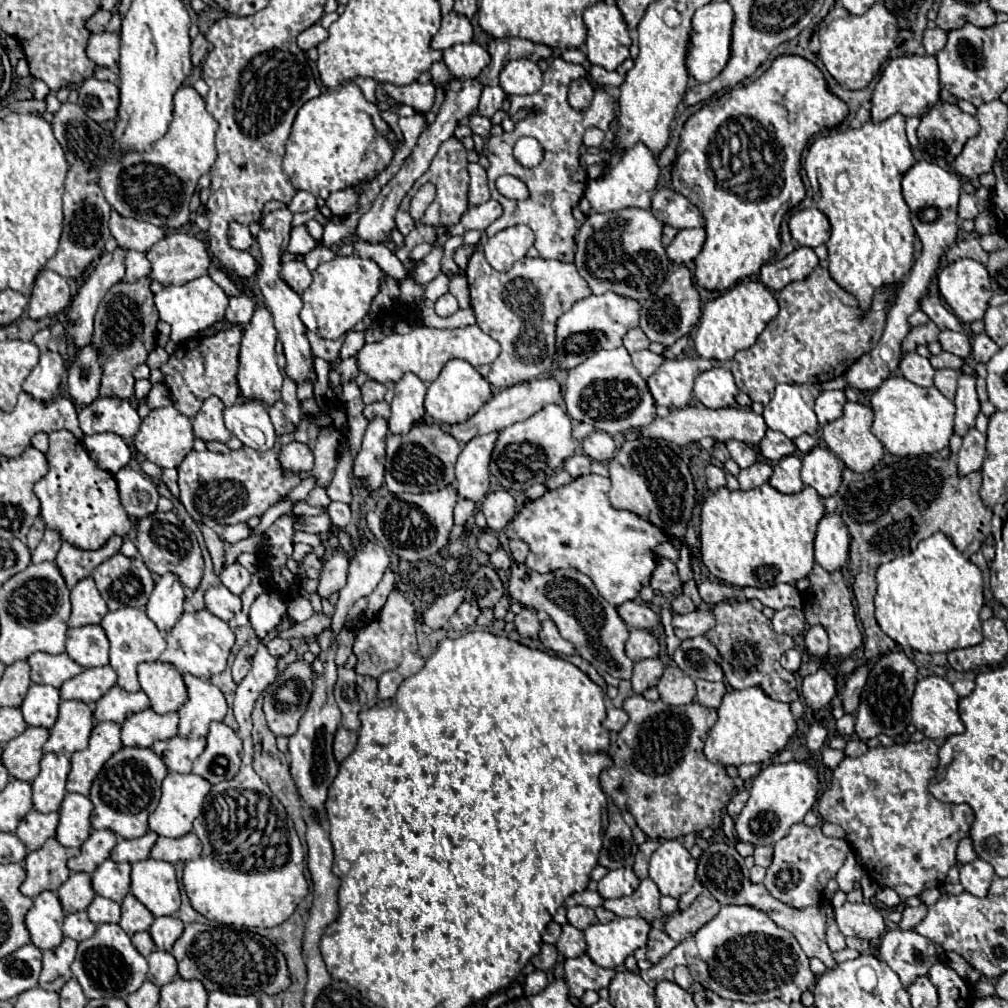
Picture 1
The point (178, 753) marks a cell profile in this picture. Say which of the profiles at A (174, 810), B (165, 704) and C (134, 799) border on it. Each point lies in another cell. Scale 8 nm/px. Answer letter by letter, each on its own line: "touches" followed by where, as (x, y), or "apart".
A: touches (179, 773)
B: apart
C: touches (160, 759)

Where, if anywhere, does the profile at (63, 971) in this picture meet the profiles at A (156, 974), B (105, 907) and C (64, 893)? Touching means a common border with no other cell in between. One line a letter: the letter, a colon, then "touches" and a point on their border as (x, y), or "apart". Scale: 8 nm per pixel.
A: apart
B: apart
C: apart

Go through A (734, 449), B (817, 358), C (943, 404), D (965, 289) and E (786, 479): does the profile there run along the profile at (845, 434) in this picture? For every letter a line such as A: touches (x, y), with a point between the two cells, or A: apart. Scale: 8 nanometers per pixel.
A: apart
B: apart
C: touches (871, 427)
D: apart
E: apart

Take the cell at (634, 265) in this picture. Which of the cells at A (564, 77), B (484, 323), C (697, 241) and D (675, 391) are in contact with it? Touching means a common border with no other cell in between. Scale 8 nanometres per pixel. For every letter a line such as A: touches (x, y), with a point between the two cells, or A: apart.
A: touches (575, 244)
B: touches (582, 277)
C: touches (667, 256)
D: apart

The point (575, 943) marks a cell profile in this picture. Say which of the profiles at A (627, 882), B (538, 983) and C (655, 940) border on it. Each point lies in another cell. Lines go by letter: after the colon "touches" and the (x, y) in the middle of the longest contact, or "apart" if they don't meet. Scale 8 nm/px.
A: apart
B: apart
C: apart

